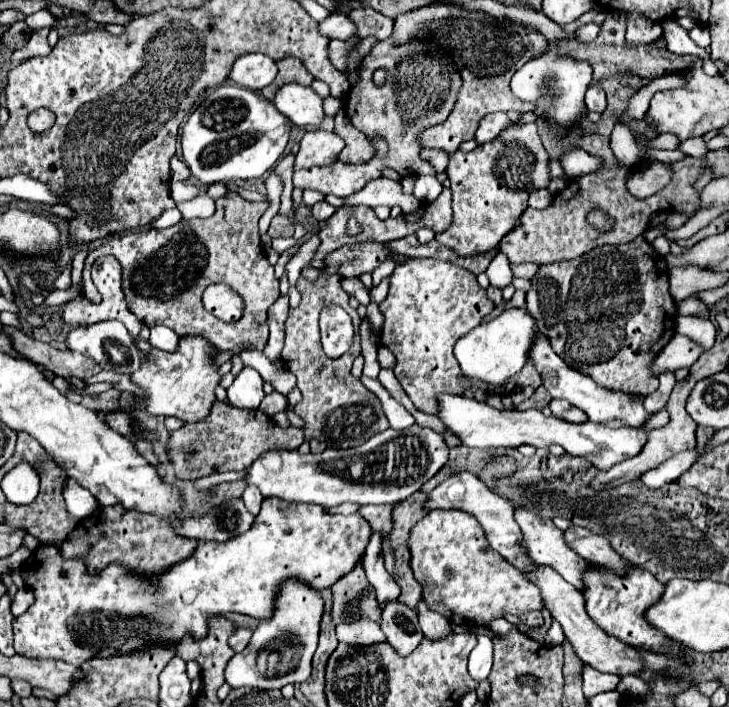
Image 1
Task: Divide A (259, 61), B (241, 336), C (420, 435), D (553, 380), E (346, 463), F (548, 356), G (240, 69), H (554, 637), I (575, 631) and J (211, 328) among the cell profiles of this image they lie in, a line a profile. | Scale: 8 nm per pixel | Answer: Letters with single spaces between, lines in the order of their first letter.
A G
B J
C E
D F
H
I

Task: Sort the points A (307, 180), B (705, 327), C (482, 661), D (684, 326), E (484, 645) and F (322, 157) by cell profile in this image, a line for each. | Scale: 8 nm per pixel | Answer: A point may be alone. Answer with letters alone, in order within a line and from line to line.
A
B D
C E
F

